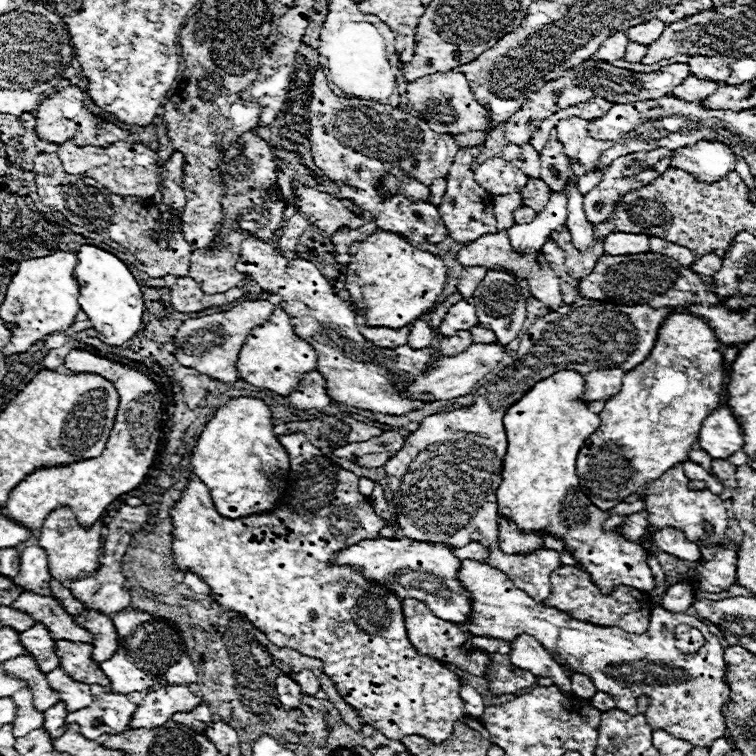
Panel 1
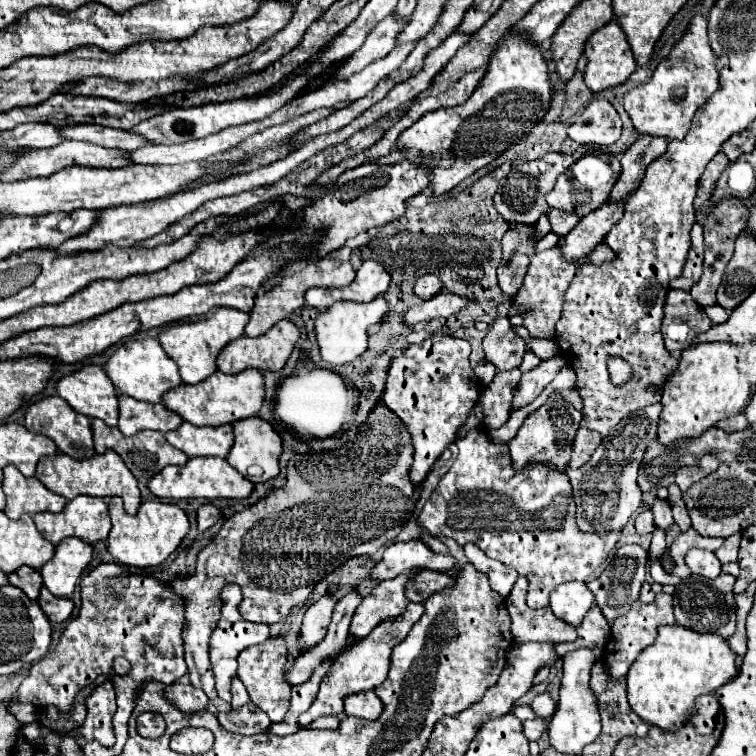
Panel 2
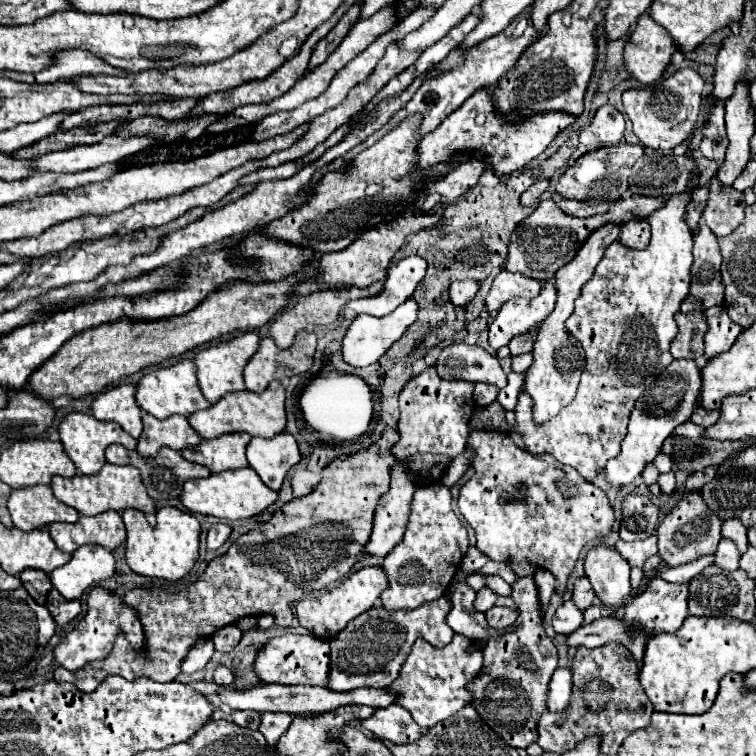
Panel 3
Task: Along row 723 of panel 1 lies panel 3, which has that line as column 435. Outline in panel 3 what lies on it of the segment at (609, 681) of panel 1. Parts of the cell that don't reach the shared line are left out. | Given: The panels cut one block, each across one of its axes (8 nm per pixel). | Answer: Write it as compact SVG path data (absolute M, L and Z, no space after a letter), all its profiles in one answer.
M454 634L452 642L444 648L434 648L424 638L416 640L410 656L406 658L398 678L388 686L388 692L396 694L396 704L404 706L422 732L430 730L436 722L450 718L472 702L472 692L466 688L482 670L482 650L468 652L476 642L464 634Z

